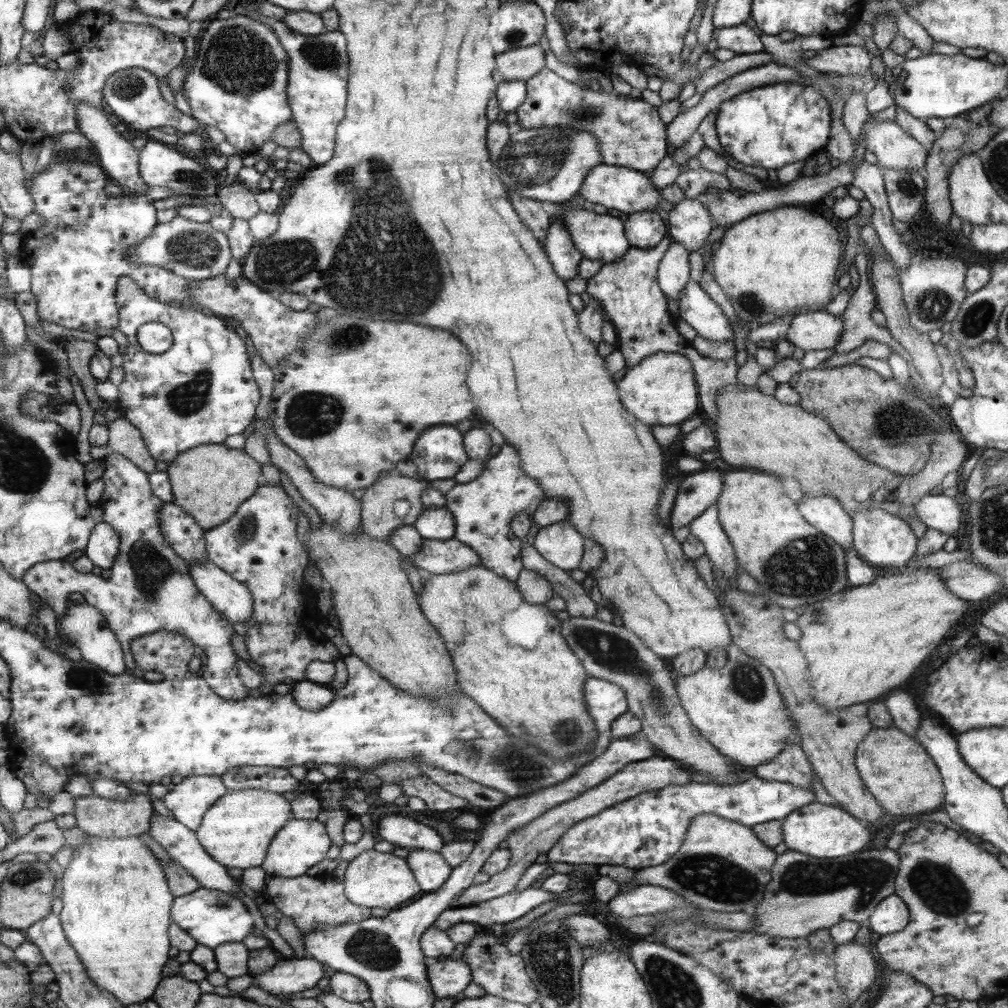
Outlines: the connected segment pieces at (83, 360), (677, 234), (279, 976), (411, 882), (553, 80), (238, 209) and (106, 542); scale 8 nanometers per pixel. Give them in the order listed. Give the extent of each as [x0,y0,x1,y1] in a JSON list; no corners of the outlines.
[[65,340,104,412],[666,198,715,253],[248,957,329,996],[343,849,423,909],[515,66,669,174],[218,180,261,220],[85,522,120,569]]

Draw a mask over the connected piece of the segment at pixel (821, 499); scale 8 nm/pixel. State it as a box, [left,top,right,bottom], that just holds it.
[798,496,854,554]

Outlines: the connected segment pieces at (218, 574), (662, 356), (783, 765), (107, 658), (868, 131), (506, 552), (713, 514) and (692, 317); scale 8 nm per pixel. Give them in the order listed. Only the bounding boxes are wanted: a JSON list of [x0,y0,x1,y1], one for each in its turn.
[[189,560,254,623],[618,352,701,425],[755,742,815,790],[57,602,127,674],[864,118,928,170],[445,442,546,581],[690,505,737,579],[678,280,734,342]]

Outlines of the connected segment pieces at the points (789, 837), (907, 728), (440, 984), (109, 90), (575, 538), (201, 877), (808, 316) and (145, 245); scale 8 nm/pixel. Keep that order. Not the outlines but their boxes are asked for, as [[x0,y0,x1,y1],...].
[[782,802,870,859],[880,688,922,738],[428,958,473,999],[103,68,204,135],[533,518,585,572],[148,814,240,897],[785,311,844,350],[126,215,233,281]]

